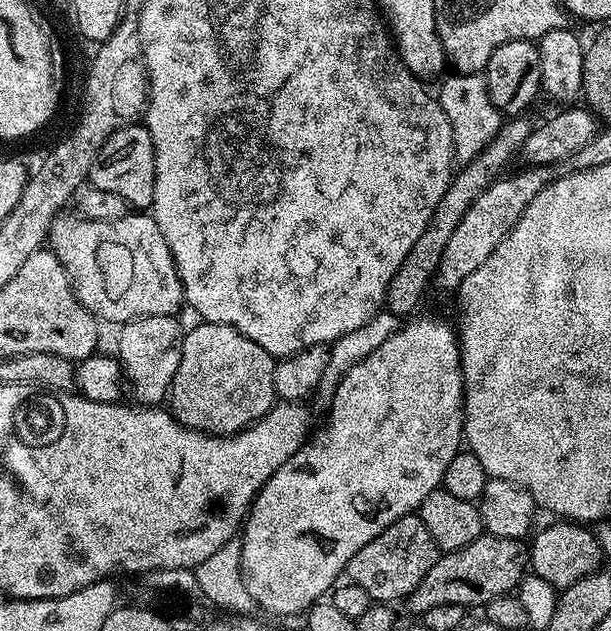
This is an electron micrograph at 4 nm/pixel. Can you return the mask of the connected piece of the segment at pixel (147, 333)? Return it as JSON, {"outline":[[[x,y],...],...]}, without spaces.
{"outline":[[[145,315],[121,324],[118,331],[116,358],[128,391],[142,405],[158,405],[167,398],[170,383],[174,380],[176,365],[180,365],[184,327],[173,315]]]}

